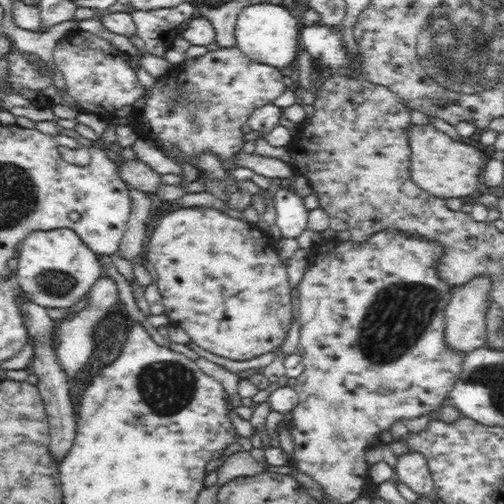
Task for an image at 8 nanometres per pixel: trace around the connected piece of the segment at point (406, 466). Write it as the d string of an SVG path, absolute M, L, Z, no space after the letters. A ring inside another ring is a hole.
M408 452L397 458L394 468L401 480L408 488L420 495L431 495L434 490L434 481L428 468L428 463L422 453Z

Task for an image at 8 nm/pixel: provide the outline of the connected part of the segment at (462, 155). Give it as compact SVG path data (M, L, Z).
M412 124L410 126L410 150L412 166L410 175L423 191L440 198L462 198L470 196L481 188L482 154L474 143L462 140L456 142L450 136L437 130L433 124Z

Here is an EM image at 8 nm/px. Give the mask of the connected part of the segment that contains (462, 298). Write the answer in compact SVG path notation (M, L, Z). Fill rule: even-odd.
M476 275L467 283L451 291L451 299L445 308L444 341L450 349L469 353L486 345L486 310L488 310L488 294L492 290L492 281L486 275Z

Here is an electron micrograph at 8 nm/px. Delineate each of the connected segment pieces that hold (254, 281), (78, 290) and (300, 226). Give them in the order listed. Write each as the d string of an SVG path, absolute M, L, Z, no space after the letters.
M180 208L163 216L147 243L145 256L156 270L156 276L158 276L156 278L157 287L162 296L162 302L166 306L165 313L173 325L184 329L191 342L200 345L200 348L204 348L204 350L208 350L216 356L222 356L222 358L229 358L230 360L252 360L256 356L274 352L284 342L294 319L292 302L290 301L290 281L288 281L288 271L286 271L287 261L274 251L274 248L270 246L271 242L268 237L256 225L244 221L244 219L230 217L230 215L214 208Z
M68 228L32 232L19 244L16 256L18 267L14 273L25 298L46 308L69 309L104 276L99 255Z
M278 188L271 202L276 209L276 224L280 227L282 238L297 239L308 229L309 210L304 207L304 199L293 188Z

